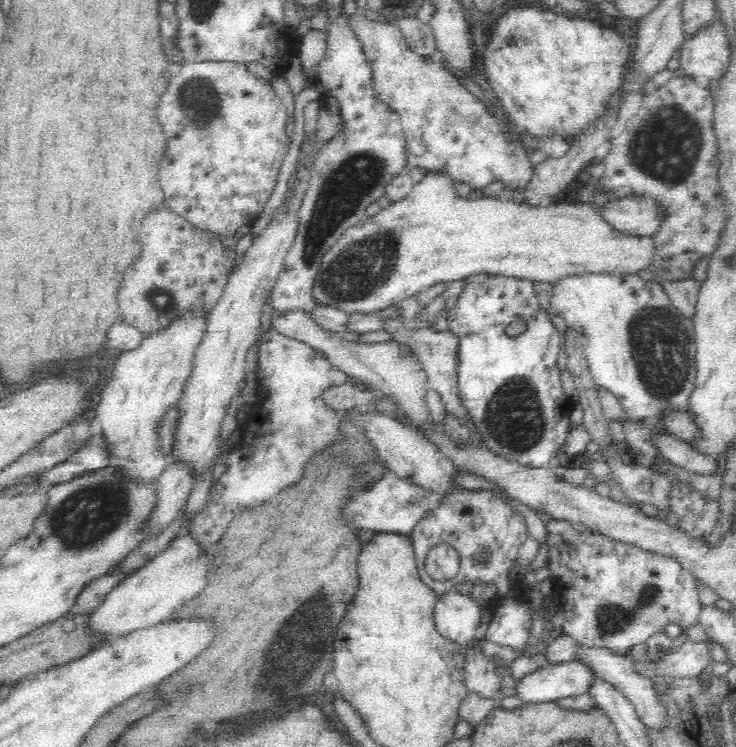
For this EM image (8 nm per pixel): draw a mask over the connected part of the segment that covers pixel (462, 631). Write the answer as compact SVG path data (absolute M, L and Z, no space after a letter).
M448 588L436 595L433 616L442 635L464 646L475 635L481 610L472 593L462 594L458 588Z

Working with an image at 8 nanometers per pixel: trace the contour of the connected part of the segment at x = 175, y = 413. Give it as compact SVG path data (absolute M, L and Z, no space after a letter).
M182 396L178 400L171 402L162 416L153 424L154 442L157 446L157 452L164 458L171 459L172 452L178 444L178 426L180 420L184 418L186 411L182 409L180 402Z

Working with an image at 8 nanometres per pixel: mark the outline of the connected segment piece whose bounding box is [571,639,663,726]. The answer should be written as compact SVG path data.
M572 639L573 642L573 655L574 659L585 662L590 668L595 669L596 675L602 681L612 684L612 687L624 695L636 709L636 714L641 720L650 726L660 724L661 720L661 706L655 699L654 692L652 691L652 683L648 681L646 676L642 675L636 667L636 661L632 659L628 653L626 655L620 654L618 651L601 646L585 645L584 643Z

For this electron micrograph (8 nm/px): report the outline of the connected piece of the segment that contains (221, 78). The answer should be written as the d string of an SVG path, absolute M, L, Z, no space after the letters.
M205 60L183 64L175 68L169 79L166 92L164 92L164 96L158 104L158 120L164 126L164 133L169 143L168 148L166 148L166 160L160 162L159 180L164 191L164 204L170 206L175 212L187 216L192 223L196 223L196 226L219 232L224 236L236 233L244 224L251 225L258 218L257 215L262 212L264 205L270 198L282 160L289 150L290 136L285 132L286 125L284 124L286 116L286 106L275 94L270 82L252 76L244 63L227 60Z

